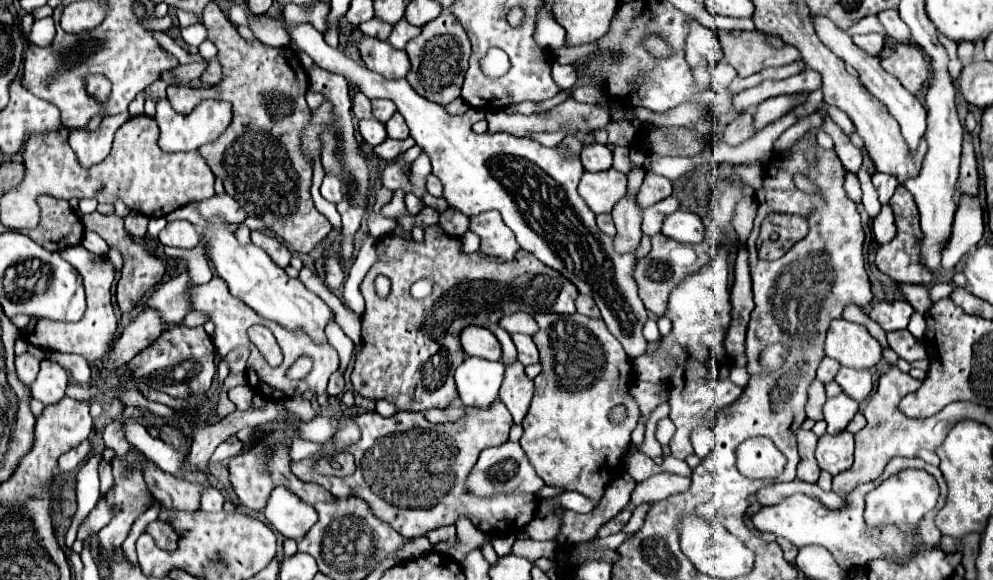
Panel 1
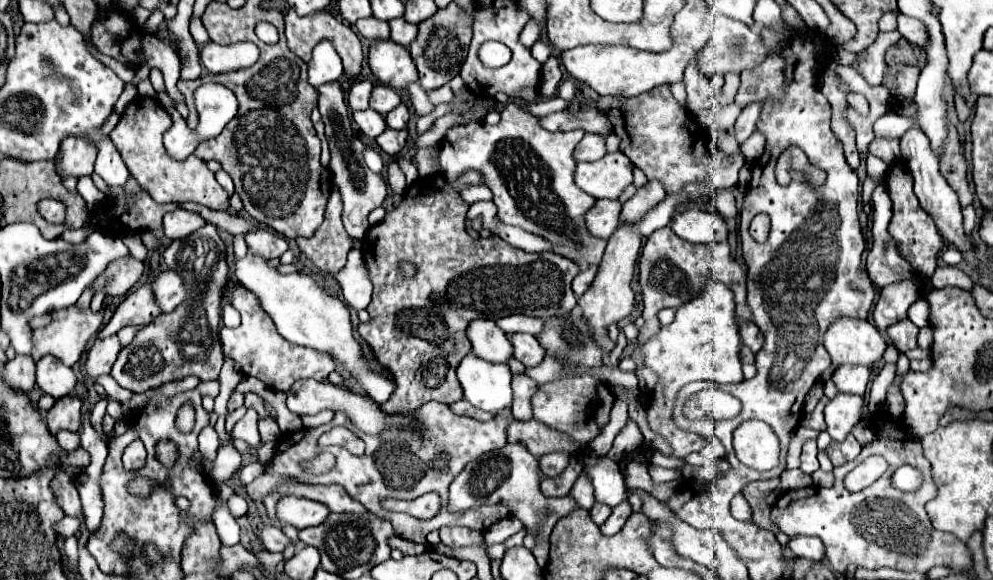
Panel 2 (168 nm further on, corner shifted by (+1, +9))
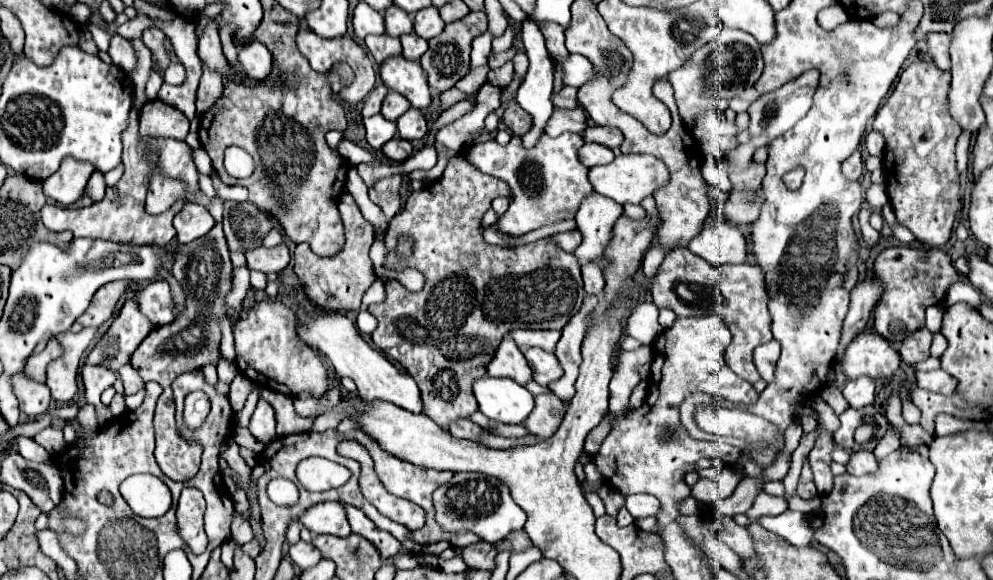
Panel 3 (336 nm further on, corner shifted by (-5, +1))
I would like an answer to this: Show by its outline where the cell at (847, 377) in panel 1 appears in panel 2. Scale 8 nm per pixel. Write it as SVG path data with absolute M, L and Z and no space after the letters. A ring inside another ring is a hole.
M846 364L846 366L840 366L832 374L832 382L844 394L860 394L860 396L864 396L868 380L870 380L870 370L866 366Z

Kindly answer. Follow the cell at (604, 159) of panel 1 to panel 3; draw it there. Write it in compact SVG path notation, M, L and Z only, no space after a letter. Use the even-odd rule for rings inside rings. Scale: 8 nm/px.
M584 144L580 148L580 162L586 168L594 168L594 166L602 166L602 164L610 164L614 160L614 152L602 144Z

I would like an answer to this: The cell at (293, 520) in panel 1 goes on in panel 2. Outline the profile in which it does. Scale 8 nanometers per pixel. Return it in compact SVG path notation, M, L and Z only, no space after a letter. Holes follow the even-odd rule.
M284 496L278 502L278 518L282 524L292 524L298 530L308 526L320 526L328 518L328 506L308 498Z

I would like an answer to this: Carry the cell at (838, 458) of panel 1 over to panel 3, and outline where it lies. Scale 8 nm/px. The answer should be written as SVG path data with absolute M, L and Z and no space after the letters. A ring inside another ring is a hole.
M854 452L850 456L850 462L846 464L848 472L854 474L854 476L862 476L862 474L868 474L868 472L874 472L878 466L876 466L876 458L872 452Z

